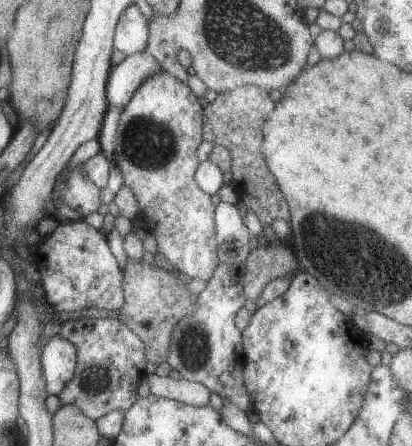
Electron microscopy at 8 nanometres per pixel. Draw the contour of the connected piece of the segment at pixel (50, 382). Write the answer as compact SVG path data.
M55 335L40 349L40 370L47 395L61 393L72 378L76 366L76 351L70 341Z

